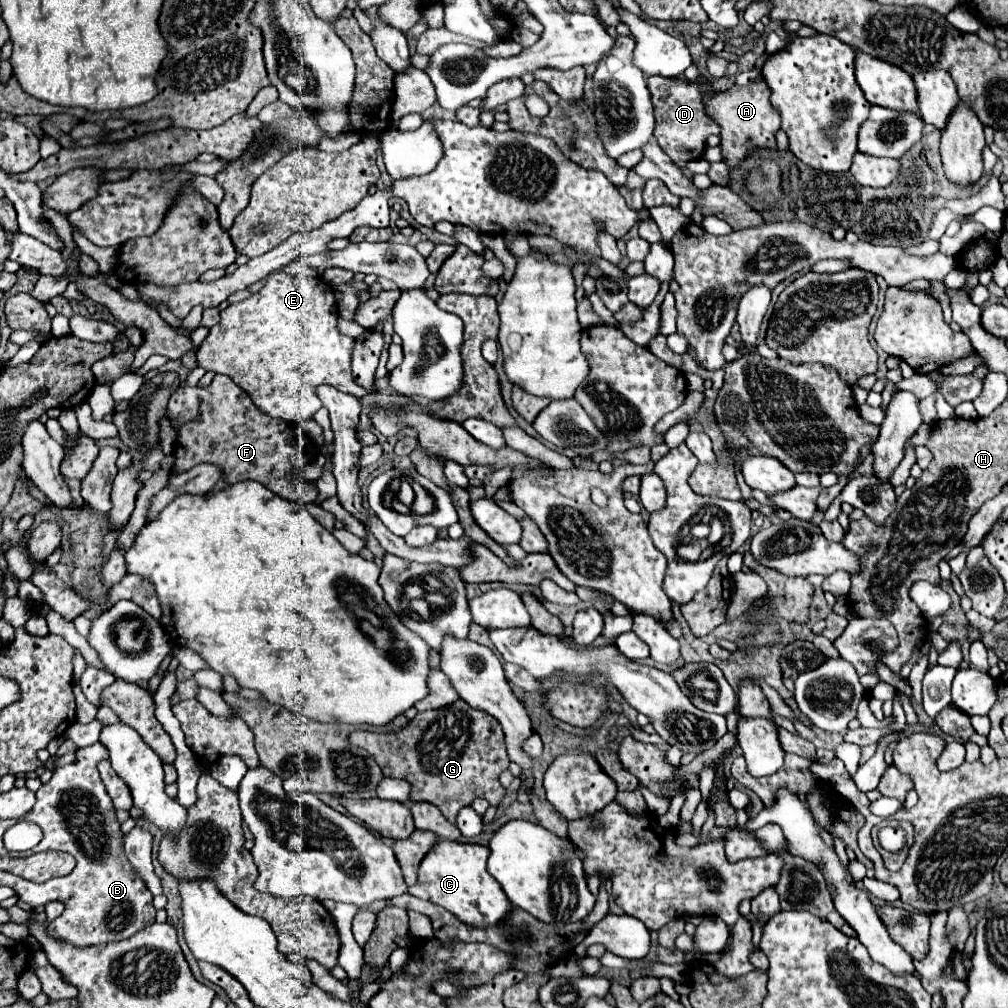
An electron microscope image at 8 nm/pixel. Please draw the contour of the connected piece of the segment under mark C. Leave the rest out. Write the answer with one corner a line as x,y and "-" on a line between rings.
439,840
433,846
433,850
429,850
429,854
423,858
419,866
417,884
411,886
407,892
421,900
429,900
433,904
443,906
445,910
455,914
461,922
467,922
475,928
491,926
501,918
505,918
505,914
511,908
511,902
501,890
499,882
495,882
495,878
487,872
485,868
487,856
489,856
487,846
461,844
455,840

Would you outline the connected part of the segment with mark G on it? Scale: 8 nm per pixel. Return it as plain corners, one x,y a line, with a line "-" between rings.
457,700
449,706
437,708
437,710
425,710
419,712
405,728
399,732
365,732
357,730
349,734
349,742
353,746
367,750
375,762
381,766
383,774
389,778
403,778
411,782
411,800
425,800
435,804
443,816
447,816
449,822
455,822
457,812
463,806
469,806
475,798
485,798
489,804
499,806
501,798
506,794
506,788
501,786
499,776
503,770
507,770
507,752
505,752
505,736
501,730
501,724
481,710
473,710
467,702

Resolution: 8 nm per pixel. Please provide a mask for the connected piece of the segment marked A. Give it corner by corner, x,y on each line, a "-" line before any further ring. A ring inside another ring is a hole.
763,76
753,80
747,86
731,86
725,92
717,92
711,98
705,98
707,112
719,122
721,126
721,148
723,148
723,160
729,166
737,166
739,160
745,158
749,148
753,146
767,146
775,148
775,130
781,126
781,114
773,110
771,104
771,90

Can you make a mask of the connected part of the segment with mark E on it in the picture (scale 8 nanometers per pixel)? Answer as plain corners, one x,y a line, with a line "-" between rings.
277,270
265,278
265,286
251,298
229,304
221,310
221,320
211,328
209,336
197,348
197,364
205,370
227,374
243,390
247,390
253,402
269,416
285,422
307,422
319,410
319,398
315,388
319,384
331,384
341,392
363,398
369,394
357,386
351,374
353,338
339,332
339,308
333,288
321,278
299,278
285,270

